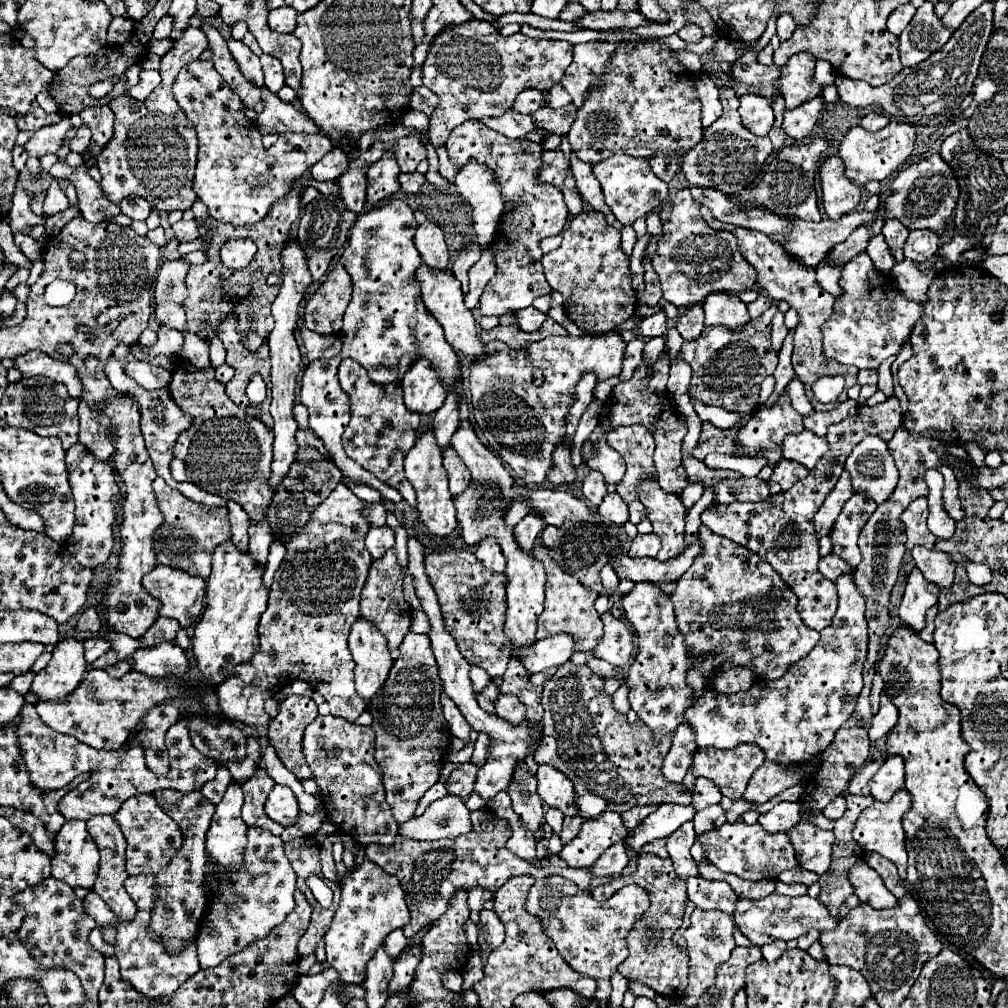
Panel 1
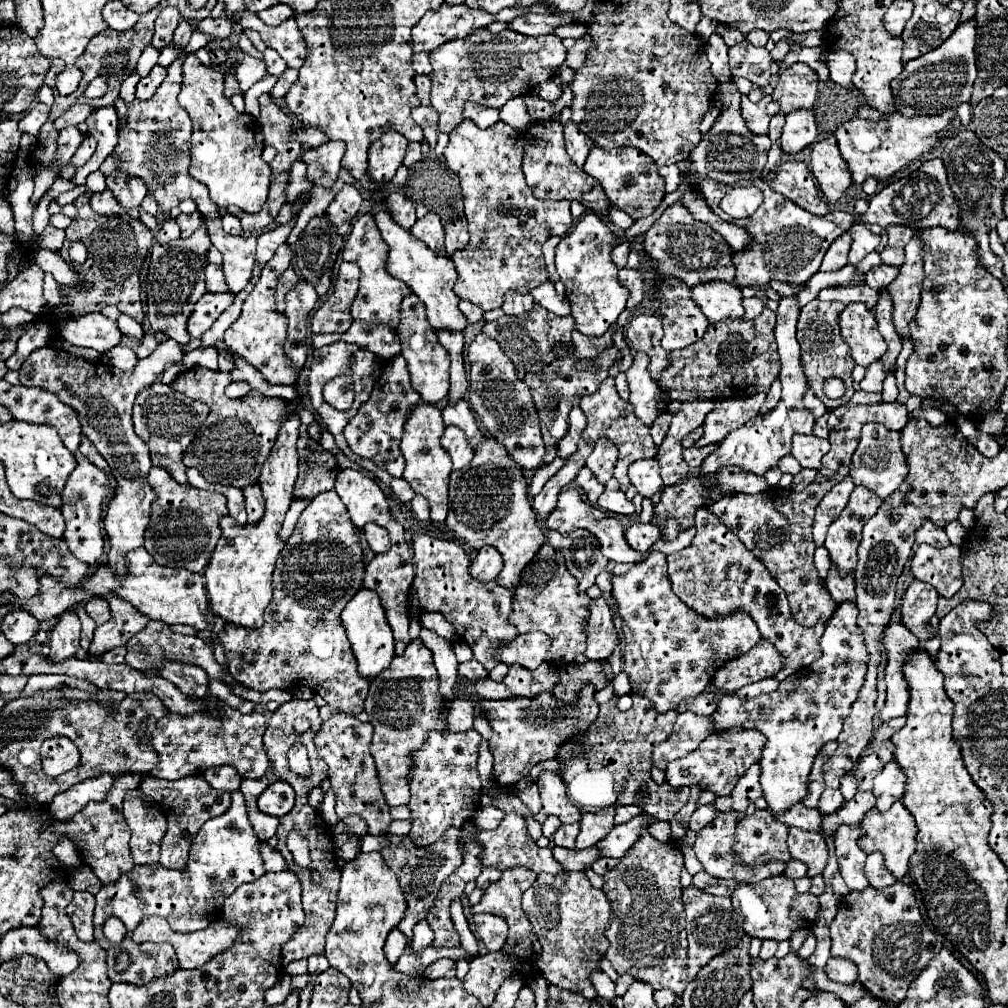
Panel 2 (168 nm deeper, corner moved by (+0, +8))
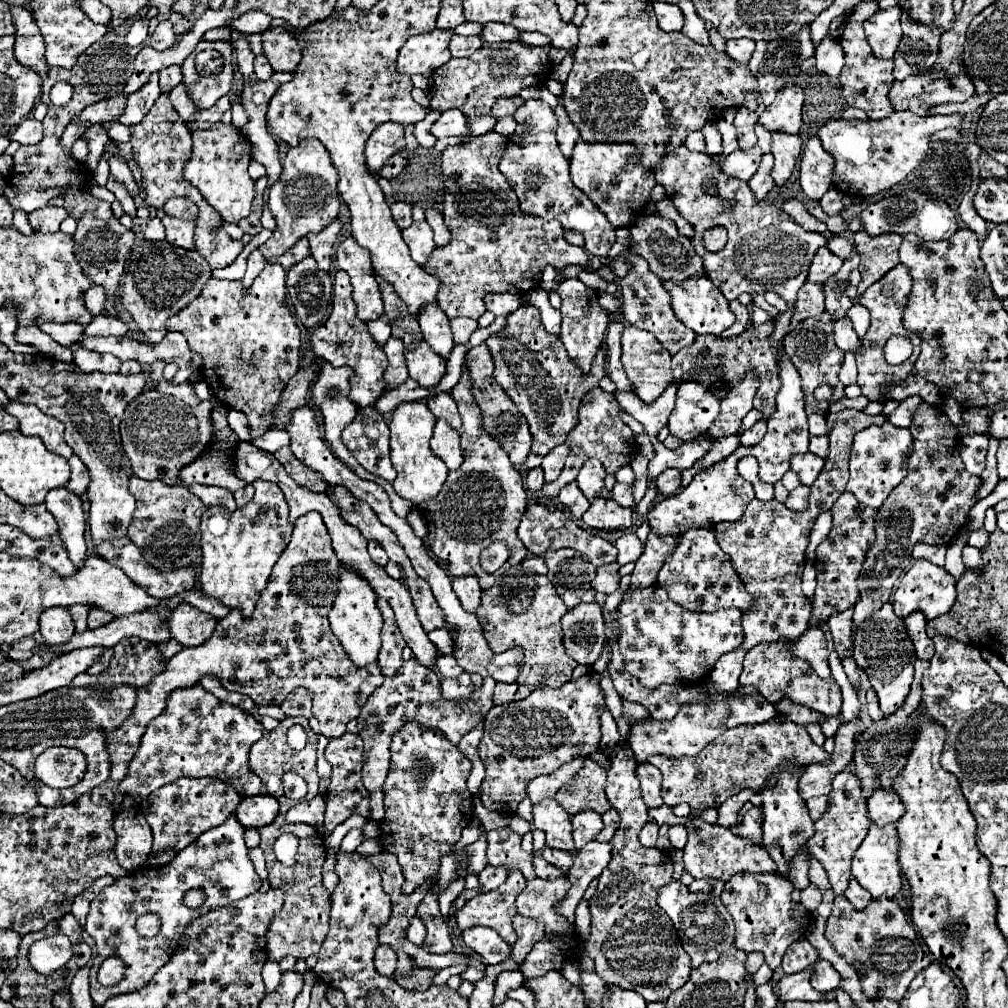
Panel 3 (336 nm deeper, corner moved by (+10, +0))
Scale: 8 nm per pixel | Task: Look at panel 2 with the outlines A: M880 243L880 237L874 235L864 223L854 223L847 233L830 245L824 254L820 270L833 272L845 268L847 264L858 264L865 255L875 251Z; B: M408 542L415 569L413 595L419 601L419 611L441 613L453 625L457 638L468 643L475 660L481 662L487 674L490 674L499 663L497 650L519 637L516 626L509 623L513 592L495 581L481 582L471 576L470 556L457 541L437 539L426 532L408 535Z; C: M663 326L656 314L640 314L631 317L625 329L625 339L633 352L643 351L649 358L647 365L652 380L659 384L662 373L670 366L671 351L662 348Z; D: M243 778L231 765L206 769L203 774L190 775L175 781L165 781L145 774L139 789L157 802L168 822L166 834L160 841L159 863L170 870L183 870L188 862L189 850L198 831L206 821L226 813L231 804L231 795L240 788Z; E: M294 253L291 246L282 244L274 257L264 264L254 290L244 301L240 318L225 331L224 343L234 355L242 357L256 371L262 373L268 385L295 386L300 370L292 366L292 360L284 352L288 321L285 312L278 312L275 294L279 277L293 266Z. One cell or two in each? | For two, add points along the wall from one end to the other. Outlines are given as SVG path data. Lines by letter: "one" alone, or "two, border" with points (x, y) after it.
A: two, border (849, 232), (851, 237), (848, 252), (849, 263)
B: one
C: one
D: two, border (203, 774), (202, 776), (216, 789), (231, 792)
E: one

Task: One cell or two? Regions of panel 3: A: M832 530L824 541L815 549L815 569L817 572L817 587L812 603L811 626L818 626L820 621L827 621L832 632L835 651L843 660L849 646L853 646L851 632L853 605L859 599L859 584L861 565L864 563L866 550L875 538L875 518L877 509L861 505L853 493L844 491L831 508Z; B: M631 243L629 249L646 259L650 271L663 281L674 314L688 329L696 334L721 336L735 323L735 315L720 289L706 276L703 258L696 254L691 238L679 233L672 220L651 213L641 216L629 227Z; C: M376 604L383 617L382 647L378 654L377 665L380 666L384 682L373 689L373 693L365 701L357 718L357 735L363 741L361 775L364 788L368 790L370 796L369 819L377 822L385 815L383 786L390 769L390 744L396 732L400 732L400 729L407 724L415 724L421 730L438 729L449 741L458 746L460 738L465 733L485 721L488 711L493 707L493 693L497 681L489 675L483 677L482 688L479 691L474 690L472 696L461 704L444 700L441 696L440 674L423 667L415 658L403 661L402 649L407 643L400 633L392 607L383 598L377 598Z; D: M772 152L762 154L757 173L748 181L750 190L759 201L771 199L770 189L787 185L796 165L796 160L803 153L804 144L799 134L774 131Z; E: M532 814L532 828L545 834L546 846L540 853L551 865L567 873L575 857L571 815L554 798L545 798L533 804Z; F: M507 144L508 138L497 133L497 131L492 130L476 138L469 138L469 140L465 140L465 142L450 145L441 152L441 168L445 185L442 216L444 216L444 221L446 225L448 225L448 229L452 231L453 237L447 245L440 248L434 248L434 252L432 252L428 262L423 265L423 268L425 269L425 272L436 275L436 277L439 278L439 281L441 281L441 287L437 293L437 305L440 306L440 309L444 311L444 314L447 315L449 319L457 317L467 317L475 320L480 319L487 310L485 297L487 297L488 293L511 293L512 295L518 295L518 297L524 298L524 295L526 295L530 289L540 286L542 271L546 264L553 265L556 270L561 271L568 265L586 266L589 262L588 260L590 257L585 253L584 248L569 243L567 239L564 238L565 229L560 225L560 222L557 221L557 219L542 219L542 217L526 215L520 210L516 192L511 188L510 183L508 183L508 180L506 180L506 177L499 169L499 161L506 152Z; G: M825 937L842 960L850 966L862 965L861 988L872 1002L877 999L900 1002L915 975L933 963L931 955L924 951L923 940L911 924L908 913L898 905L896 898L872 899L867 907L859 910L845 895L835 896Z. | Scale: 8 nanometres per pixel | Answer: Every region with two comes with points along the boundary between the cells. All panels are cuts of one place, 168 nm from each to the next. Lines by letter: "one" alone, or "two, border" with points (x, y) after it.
A: two, border (852, 607), (837, 609), (827, 620)
B: two, border (704, 276), (701, 274), (693, 275), (681, 283), (672, 280), (665, 280), (663, 282)
C: two, border (403, 661), (394, 672), (384, 676)
D: two, border (771, 153), (772, 165), (770, 175), (776, 187)
E: two, border (546, 846), (560, 849), (574, 852)
F: one
G: one

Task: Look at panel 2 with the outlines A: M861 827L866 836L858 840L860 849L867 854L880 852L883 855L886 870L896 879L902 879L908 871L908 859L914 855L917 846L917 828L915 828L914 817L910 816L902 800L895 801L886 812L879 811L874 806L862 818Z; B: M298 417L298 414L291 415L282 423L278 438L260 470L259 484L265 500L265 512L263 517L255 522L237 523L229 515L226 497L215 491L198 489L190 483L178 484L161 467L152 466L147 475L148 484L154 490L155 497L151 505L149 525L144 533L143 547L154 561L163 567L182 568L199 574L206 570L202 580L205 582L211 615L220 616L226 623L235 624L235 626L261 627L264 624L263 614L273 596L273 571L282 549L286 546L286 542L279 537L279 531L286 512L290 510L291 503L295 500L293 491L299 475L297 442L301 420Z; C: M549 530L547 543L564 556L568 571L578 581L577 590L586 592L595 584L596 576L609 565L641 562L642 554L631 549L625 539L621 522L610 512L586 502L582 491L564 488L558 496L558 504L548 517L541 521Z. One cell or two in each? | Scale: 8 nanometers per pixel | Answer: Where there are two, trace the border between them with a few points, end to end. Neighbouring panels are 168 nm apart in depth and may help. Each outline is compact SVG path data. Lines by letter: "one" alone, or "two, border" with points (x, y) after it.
A: one
B: two, border (228, 515), (222, 516), (218, 521), (220, 536), (205, 569)
C: two, border (549, 530), (567, 535), (574, 529), (585, 528), (597, 539), (603, 556), (610, 564)

